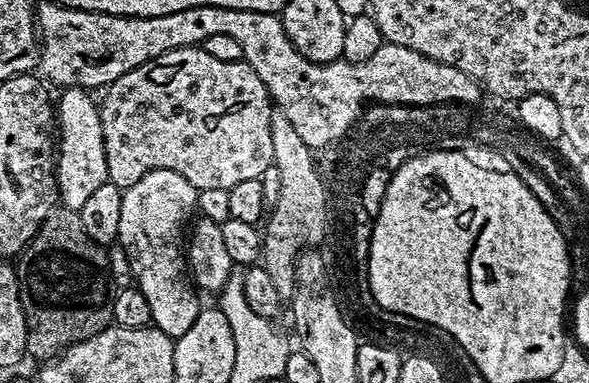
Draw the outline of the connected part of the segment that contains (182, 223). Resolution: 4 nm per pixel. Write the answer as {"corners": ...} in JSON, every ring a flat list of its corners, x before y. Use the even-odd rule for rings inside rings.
{"corners":[[159,169,139,177,135,185,122,190,121,196,123,209,119,209,117,243,126,251,135,286,150,306,152,326,175,341,195,325,195,317,203,310,187,274,187,259,183,254,187,247,187,228,198,210,198,190,187,177]]}

